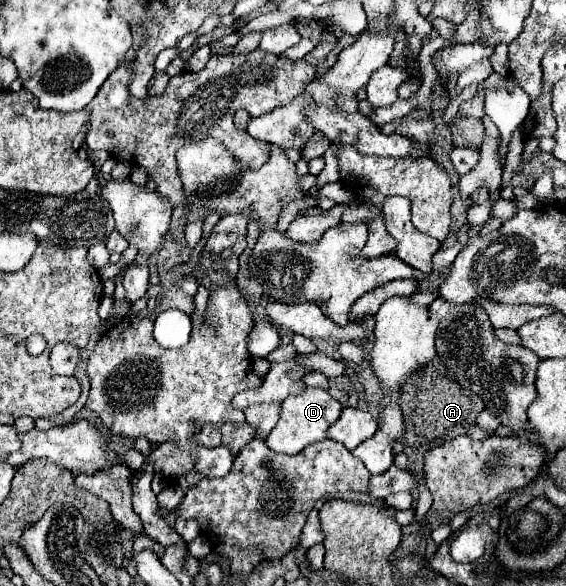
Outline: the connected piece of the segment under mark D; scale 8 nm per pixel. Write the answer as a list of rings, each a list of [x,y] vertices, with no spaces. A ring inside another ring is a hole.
[[[307,387],[301,395],[291,395],[281,403],[281,417],[273,427],[273,431],[269,433],[269,437],[265,439],[265,443],[269,445],[269,449],[277,453],[297,455],[307,445],[325,439],[325,431],[337,421],[339,415],[341,415],[341,405],[337,399],[329,395],[329,391]]]

